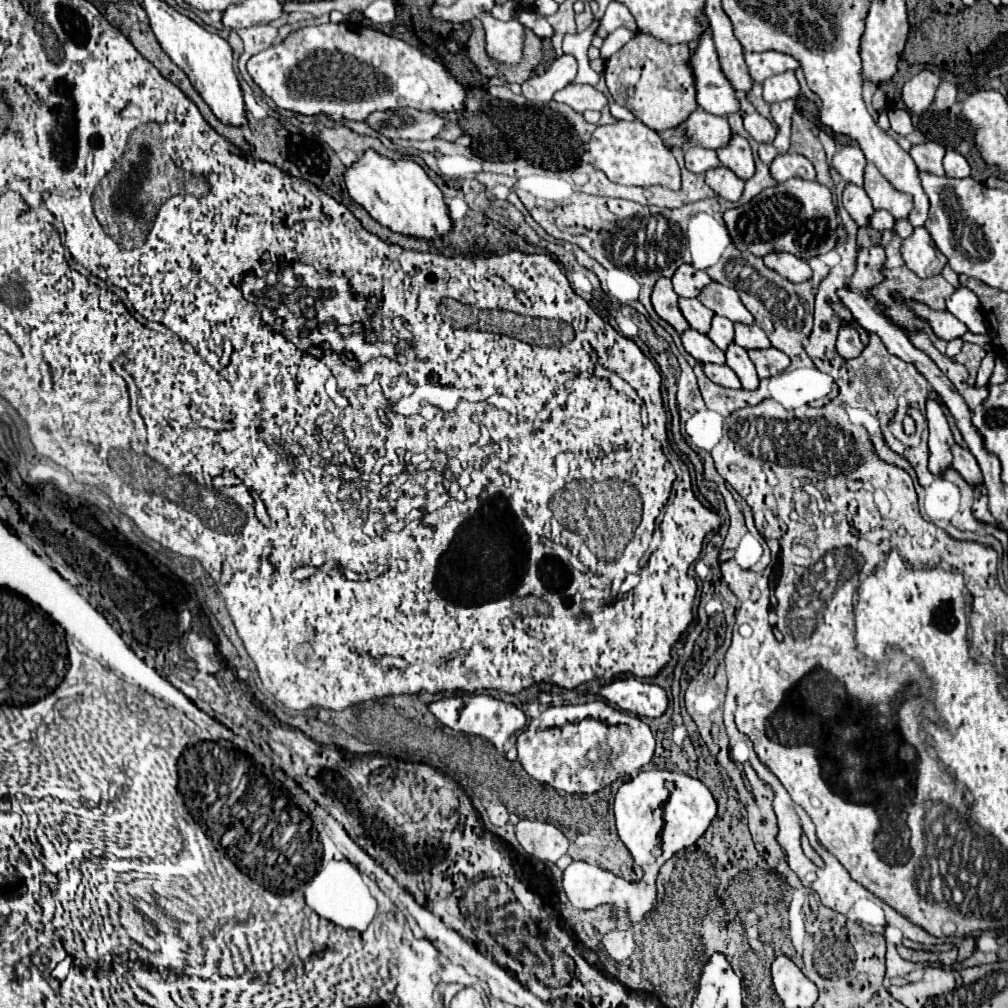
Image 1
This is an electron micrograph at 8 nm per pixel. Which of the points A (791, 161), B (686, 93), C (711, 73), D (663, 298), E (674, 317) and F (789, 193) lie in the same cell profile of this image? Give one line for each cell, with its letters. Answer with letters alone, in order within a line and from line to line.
A
B
C
D E
F

